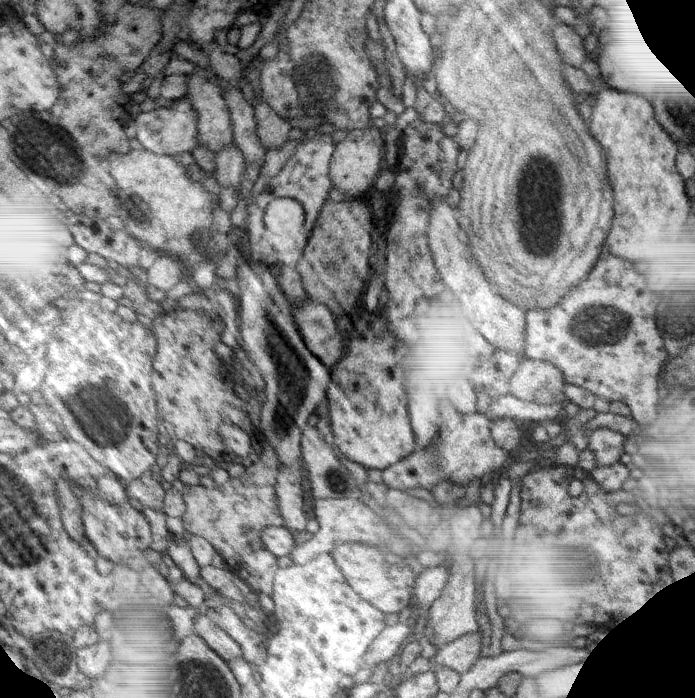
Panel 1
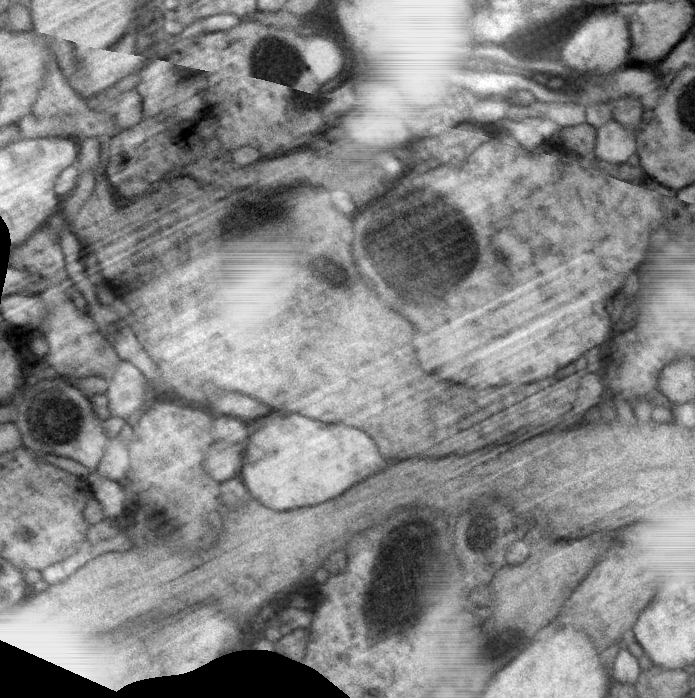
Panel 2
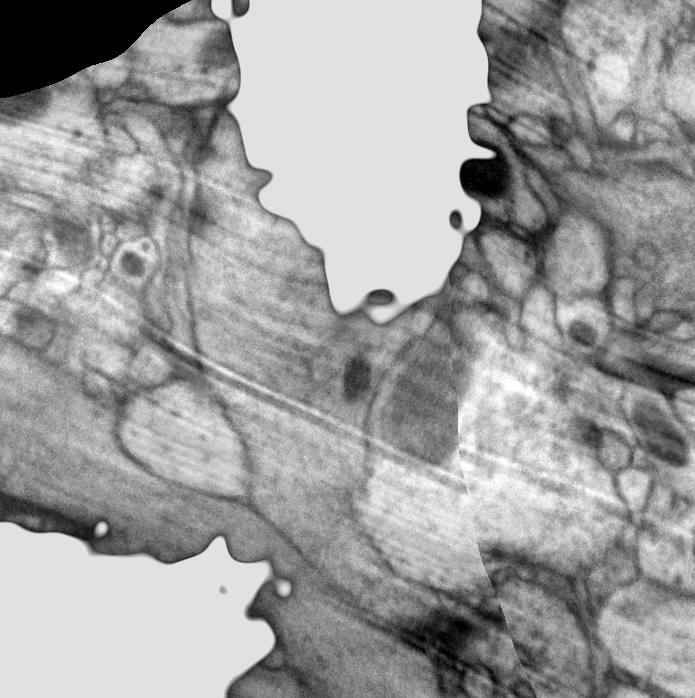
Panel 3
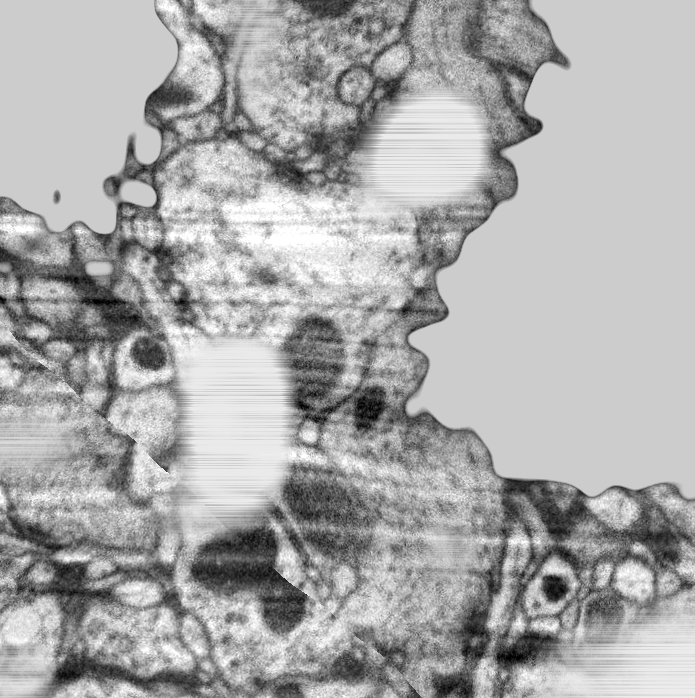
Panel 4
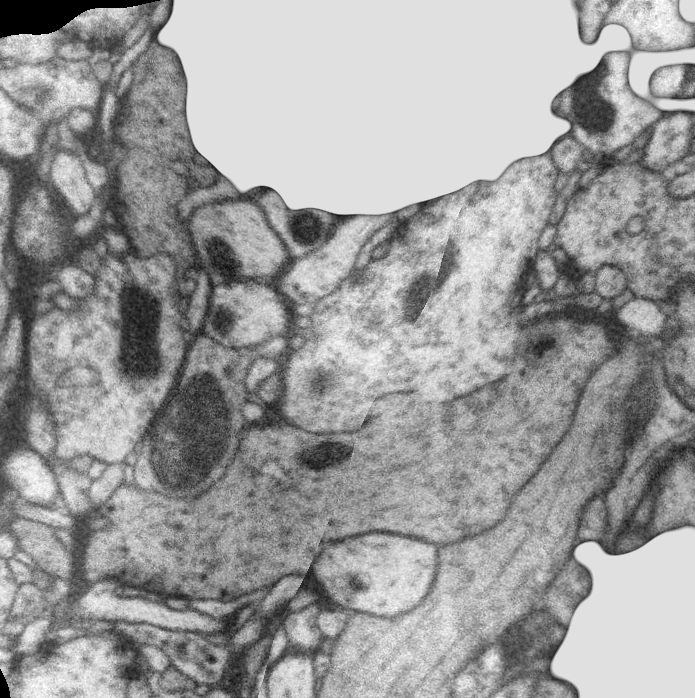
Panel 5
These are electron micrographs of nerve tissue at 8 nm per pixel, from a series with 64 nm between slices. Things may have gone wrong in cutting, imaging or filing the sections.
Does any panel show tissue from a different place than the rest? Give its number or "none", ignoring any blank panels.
1

